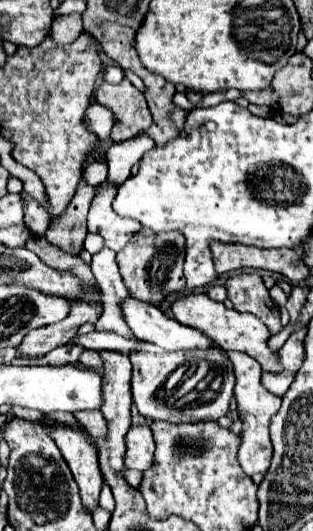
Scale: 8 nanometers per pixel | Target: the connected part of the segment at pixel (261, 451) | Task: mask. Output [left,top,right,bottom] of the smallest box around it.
[227,351,281,475]

